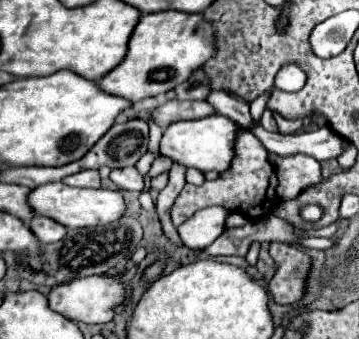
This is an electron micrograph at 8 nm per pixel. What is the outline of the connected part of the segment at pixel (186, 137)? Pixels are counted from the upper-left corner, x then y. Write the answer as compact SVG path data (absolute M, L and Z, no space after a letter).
M213 114L209 118L201 118L201 120L189 120L189 122L175 122L171 124L161 140L161 154L173 158L173 162L185 164L187 168L193 166L201 172L225 172L235 156L235 140L237 140L237 132L239 130L247 130L241 128L237 122L233 122L227 116L219 116Z

